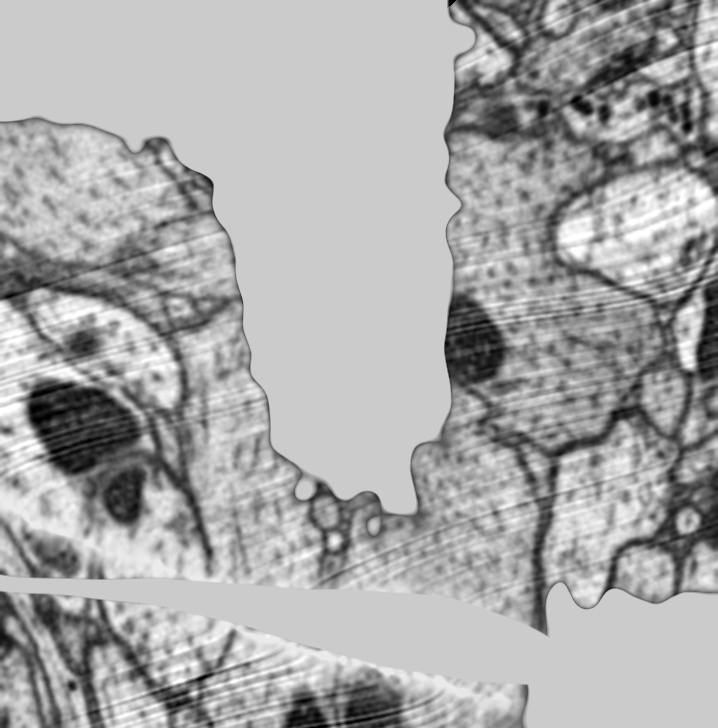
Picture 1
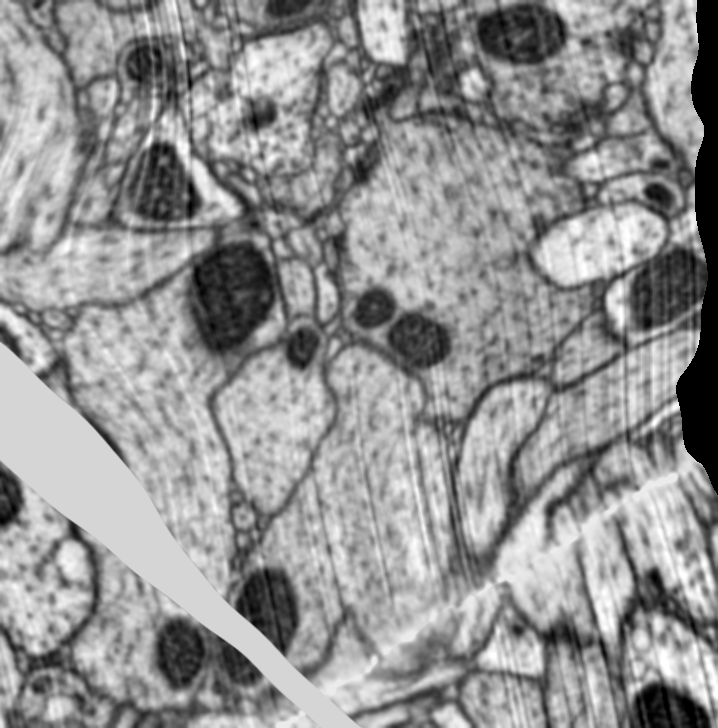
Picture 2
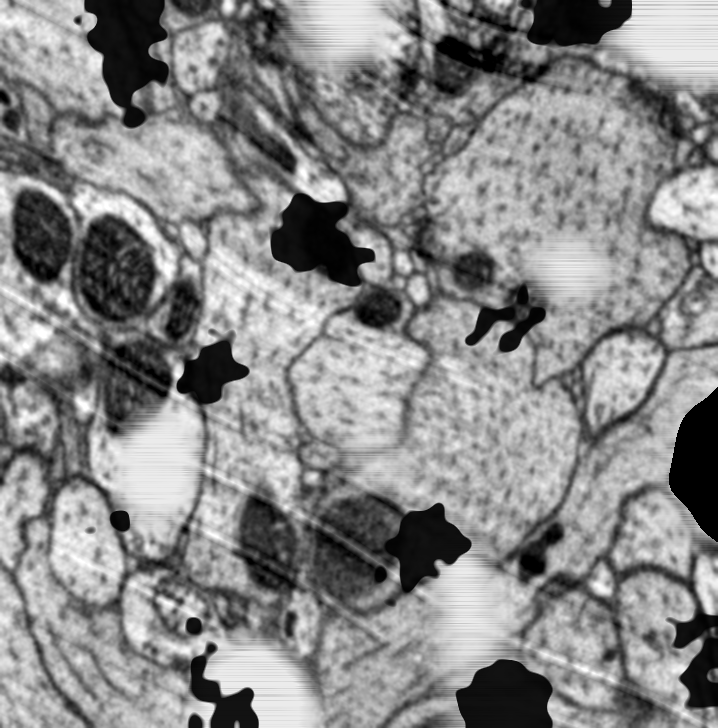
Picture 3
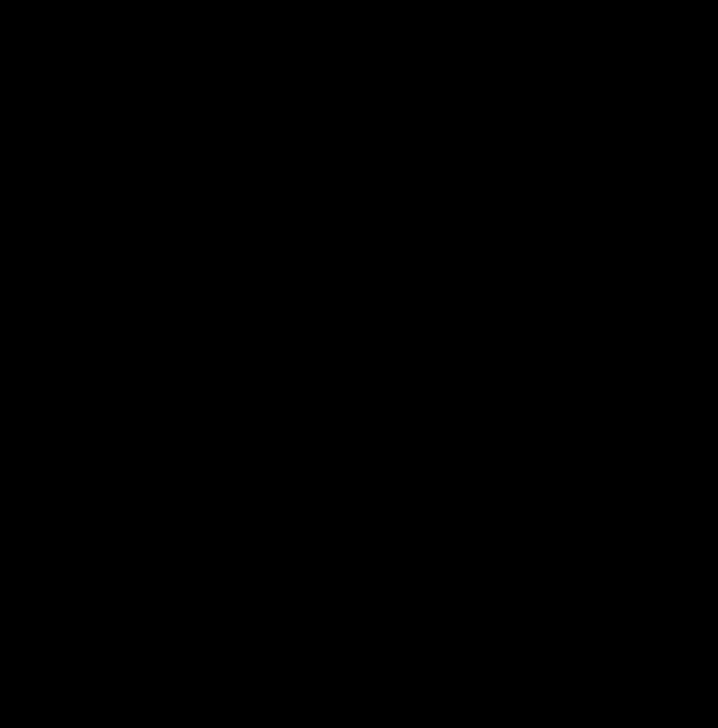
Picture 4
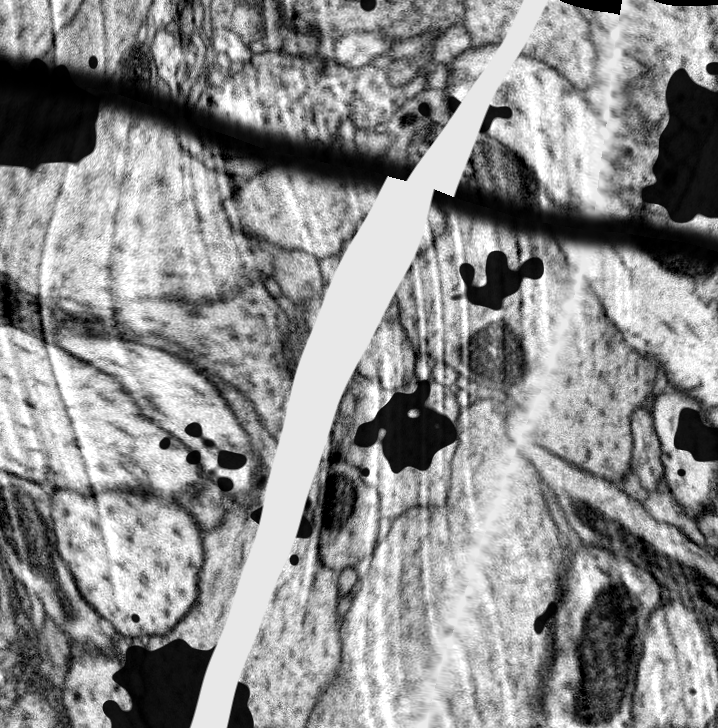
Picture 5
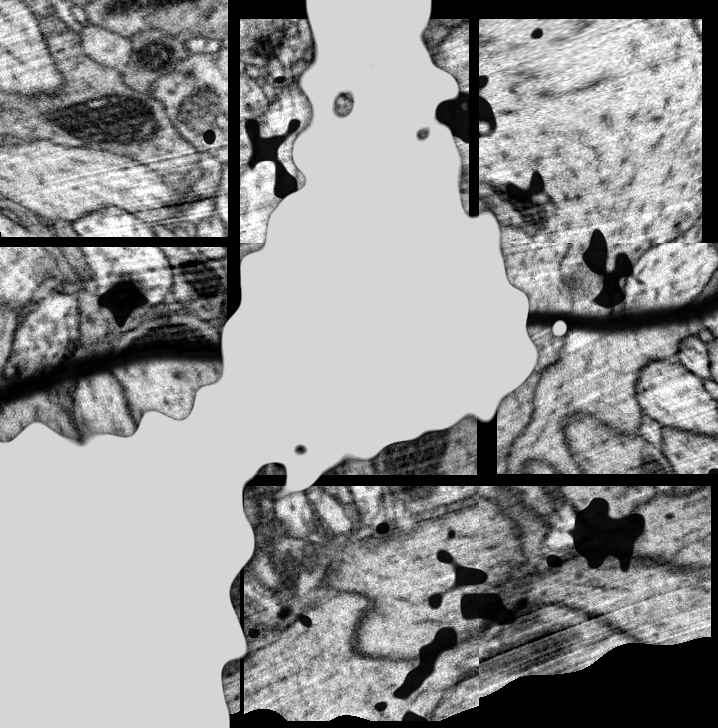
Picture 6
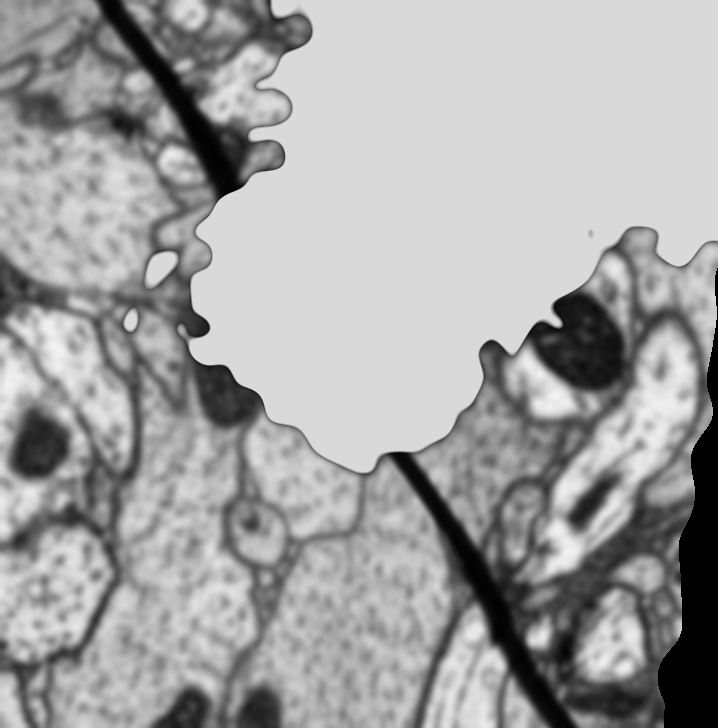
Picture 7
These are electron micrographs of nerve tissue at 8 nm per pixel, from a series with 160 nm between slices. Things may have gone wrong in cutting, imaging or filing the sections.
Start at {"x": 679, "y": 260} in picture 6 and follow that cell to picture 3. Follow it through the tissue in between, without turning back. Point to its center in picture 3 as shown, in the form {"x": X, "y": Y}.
{"x": 616, "y": 376}

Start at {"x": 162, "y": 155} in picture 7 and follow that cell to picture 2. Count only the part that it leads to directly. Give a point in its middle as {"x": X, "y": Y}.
{"x": 165, "y": 185}

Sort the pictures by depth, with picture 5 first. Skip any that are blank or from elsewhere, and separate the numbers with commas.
5, 7, 1, 2, 3, 6

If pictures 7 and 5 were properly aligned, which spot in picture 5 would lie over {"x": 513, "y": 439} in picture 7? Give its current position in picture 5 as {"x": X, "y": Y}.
{"x": 629, "y": 339}

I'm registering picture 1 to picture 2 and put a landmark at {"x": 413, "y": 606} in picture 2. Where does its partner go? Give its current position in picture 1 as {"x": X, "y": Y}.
{"x": 502, "y": 564}

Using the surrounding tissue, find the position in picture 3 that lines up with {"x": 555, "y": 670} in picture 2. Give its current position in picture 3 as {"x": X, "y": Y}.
{"x": 643, "y": 643}

